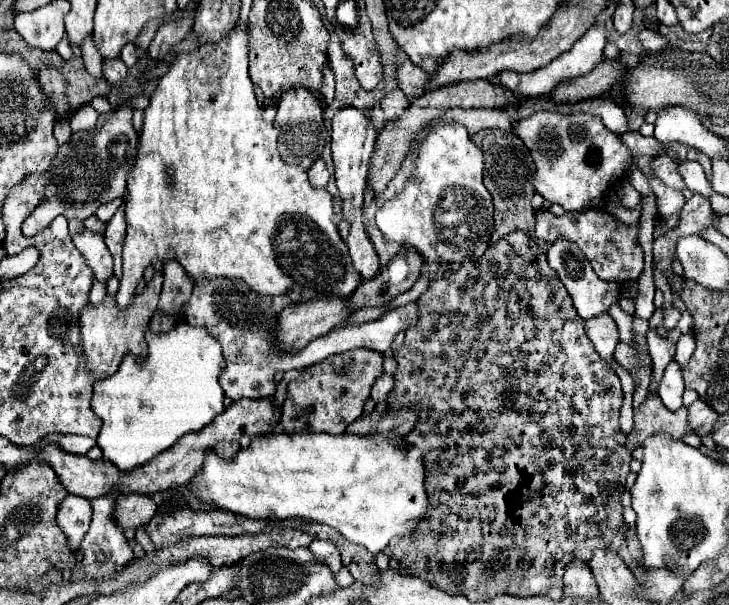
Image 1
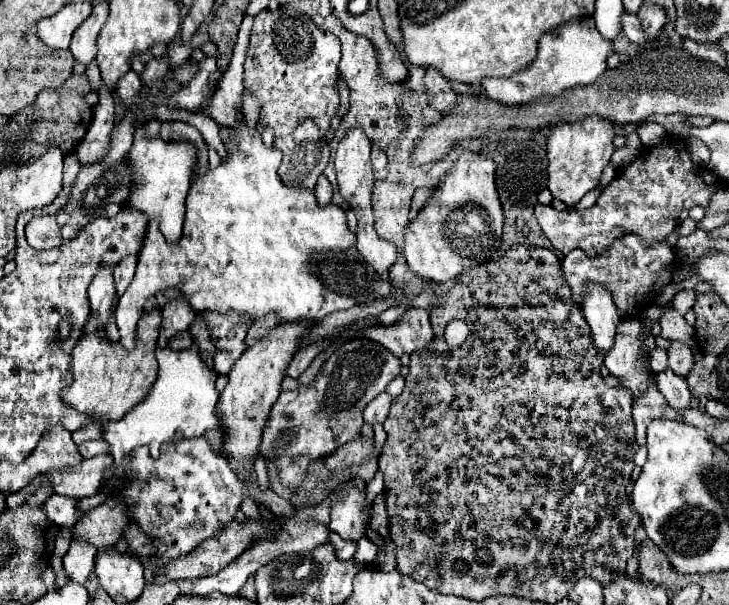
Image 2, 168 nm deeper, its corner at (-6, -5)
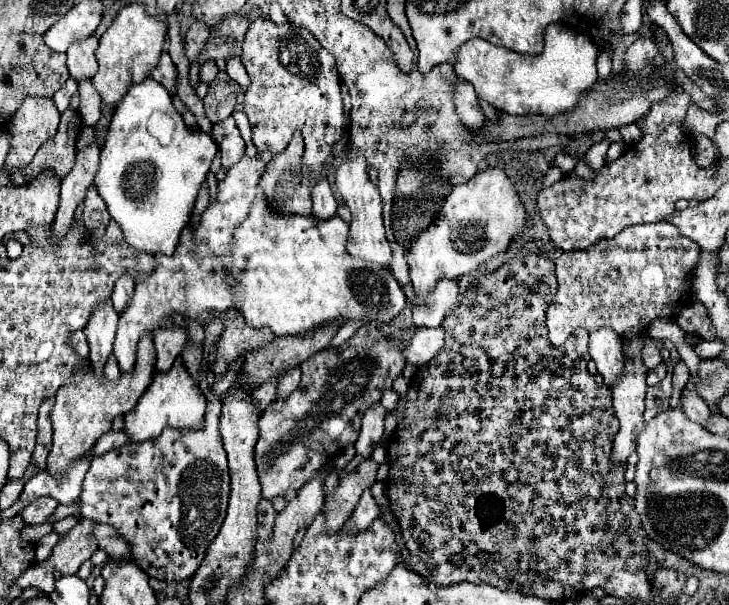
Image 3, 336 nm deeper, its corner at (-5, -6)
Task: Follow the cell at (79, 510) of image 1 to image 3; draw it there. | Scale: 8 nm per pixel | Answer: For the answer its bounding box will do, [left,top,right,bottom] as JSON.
[21,497,59,523]

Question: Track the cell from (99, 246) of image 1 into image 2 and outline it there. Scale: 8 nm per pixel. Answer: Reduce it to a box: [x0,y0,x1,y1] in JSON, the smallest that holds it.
[88,266,116,328]

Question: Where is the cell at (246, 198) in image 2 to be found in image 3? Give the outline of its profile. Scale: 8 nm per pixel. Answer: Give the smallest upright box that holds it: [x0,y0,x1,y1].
[113,157,407,373]

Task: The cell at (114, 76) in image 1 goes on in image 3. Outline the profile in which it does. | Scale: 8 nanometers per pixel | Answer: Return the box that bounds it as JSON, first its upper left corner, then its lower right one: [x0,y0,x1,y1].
[93,79,217,255]

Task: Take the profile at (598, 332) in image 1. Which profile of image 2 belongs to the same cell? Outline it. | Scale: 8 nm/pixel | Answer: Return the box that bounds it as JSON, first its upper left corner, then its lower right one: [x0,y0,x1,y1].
[604,320,650,394]

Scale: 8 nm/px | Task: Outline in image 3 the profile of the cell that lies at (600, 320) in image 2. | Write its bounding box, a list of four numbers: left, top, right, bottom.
[589,327,625,387]

